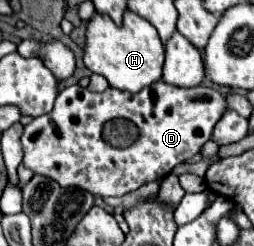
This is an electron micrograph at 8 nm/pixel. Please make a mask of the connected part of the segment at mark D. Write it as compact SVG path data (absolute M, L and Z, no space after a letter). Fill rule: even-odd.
M158 80L158 84L144 88L138 94L130 94L130 92L122 92L122 90L114 90L114 88L108 88L102 94L94 94L88 88L80 88L78 84L68 86L58 94L52 112L34 118L24 128L24 134L22 134L24 160L22 160L22 164L40 176L48 176L48 178L56 180L64 188L76 186L76 188L88 190L94 196L98 194L102 198L104 196L124 196L128 192L138 190L140 186L148 184L148 182L168 176L174 166L196 156L200 152L200 148L204 146L204 142L208 142L212 138L212 130L214 130L216 122L220 120L220 116L224 114L224 110L226 110L224 96L216 88L210 88L210 86L180 88L180 86L166 84L164 80ZM116 118L130 120L138 126L136 142L132 142L124 148L116 148L102 138L104 124L110 120L116 120Z

